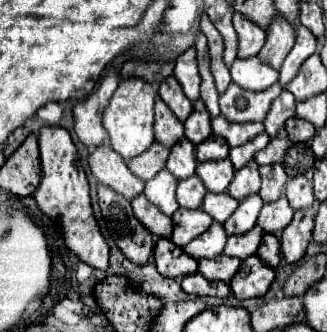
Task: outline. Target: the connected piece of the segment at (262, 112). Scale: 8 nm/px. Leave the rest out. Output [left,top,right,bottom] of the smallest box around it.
[220,83,282,123]

